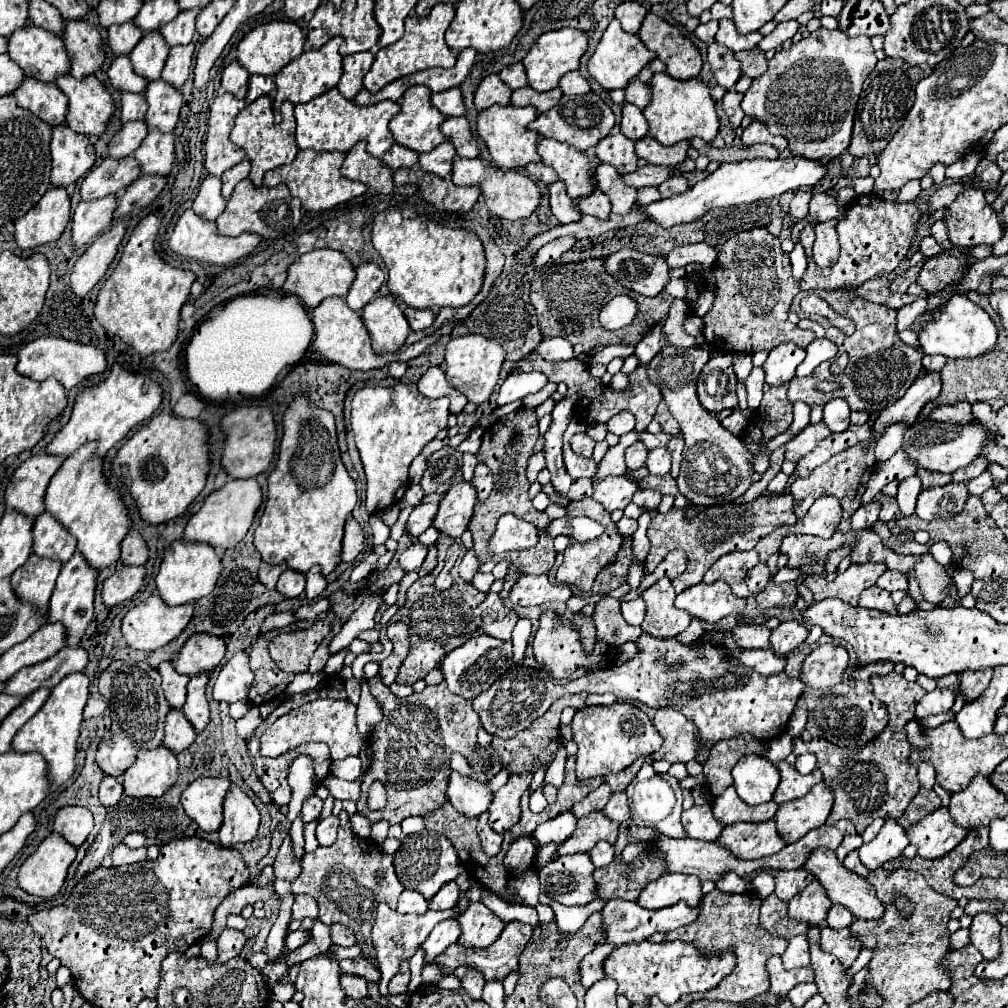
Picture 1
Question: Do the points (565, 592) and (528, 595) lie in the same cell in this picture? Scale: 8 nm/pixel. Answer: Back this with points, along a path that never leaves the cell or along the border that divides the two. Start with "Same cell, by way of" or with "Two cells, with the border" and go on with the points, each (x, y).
Same cell, by way of (546, 596)

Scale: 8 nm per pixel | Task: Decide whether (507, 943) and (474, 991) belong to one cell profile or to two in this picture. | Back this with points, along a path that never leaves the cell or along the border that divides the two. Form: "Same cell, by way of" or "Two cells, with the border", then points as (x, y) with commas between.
Two cells, with the border (453, 974), (457, 967), (470, 965), (481, 971), (486, 981)

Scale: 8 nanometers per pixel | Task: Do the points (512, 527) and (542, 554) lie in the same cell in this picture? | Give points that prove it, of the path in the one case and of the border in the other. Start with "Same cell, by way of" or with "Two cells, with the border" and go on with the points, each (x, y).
Two cells, with the border (494, 558), (495, 556), (498, 556), (498, 554), (502, 554), (504, 552), (510, 552), (514, 550), (527, 550), (529, 548), (536, 547), (543, 533)

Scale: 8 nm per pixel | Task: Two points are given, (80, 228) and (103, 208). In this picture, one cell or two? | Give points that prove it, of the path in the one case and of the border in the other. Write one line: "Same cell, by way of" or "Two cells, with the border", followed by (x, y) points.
Same cell, by way of (91, 217)

